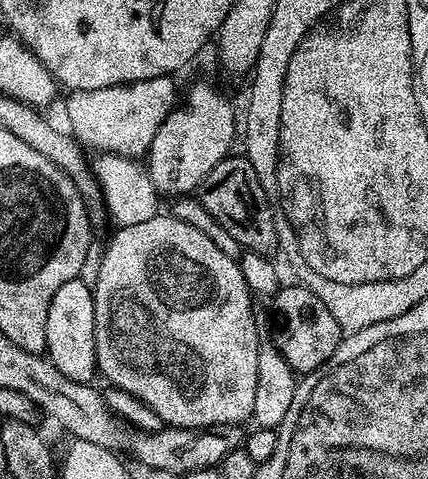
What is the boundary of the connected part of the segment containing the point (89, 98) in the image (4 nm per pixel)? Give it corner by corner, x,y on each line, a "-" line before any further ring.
174,79
134,81
132,84
104,88
74,89
66,96
66,117
74,139
96,151
120,154
122,157
145,156
156,131
174,108
178,94

